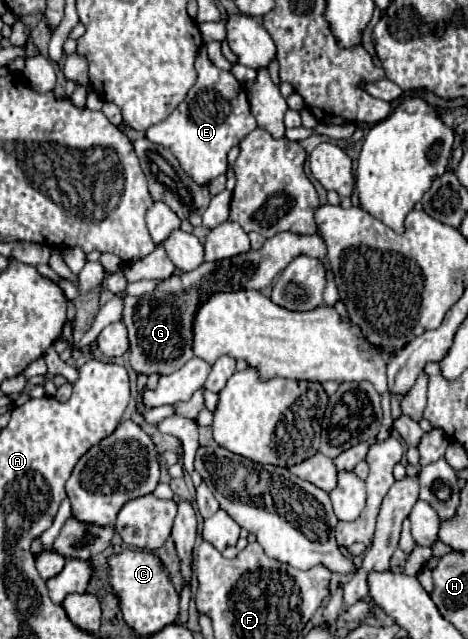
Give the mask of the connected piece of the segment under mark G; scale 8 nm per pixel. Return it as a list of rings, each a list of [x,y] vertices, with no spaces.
[[[278,233],[272,239],[266,239],[260,251],[248,251],[232,259],[222,259],[214,263],[202,263],[190,273],[172,275],[170,279],[158,283],[152,293],[140,297],[124,297],[124,325],[128,327],[130,337],[130,365],[136,375],[170,375],[178,371],[186,361],[194,357],[192,339],[194,339],[194,313],[198,305],[212,297],[214,293],[230,293],[242,289],[264,289],[272,285],[274,277],[298,255],[308,255],[320,259],[328,267],[326,245],[320,235],[296,235],[296,233]]]

